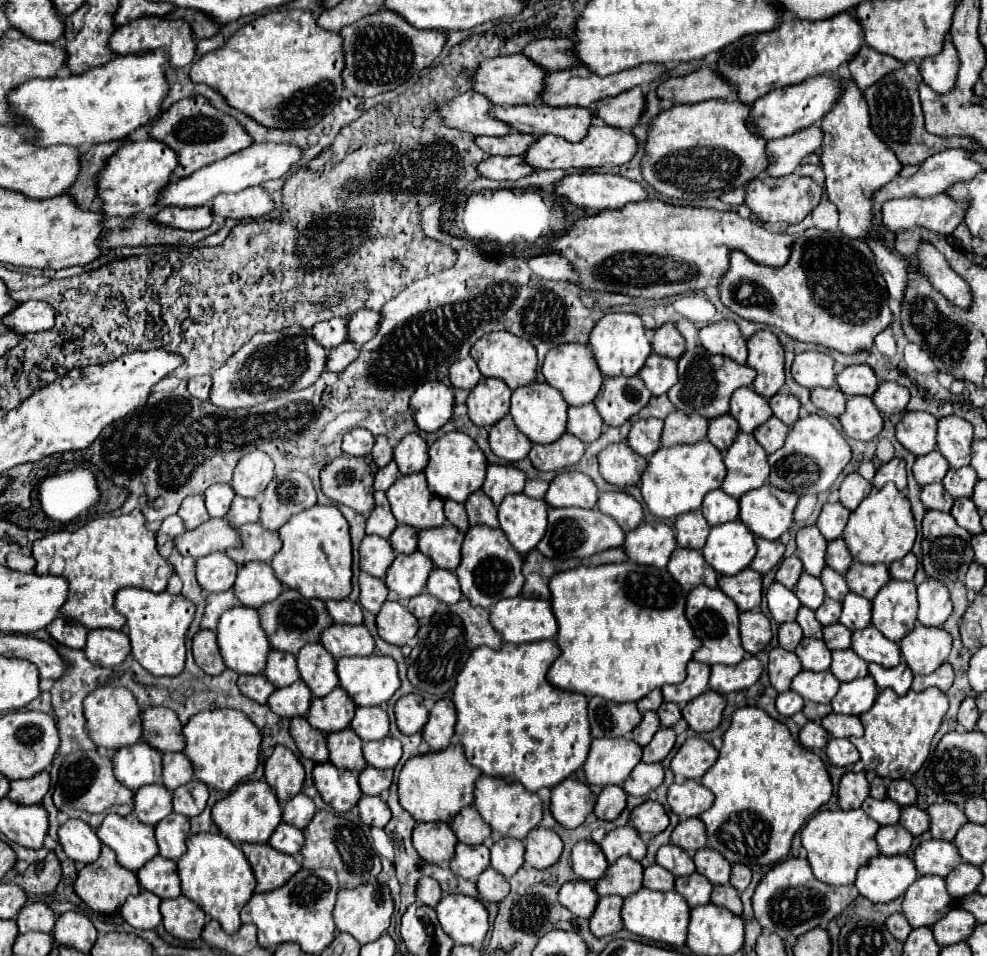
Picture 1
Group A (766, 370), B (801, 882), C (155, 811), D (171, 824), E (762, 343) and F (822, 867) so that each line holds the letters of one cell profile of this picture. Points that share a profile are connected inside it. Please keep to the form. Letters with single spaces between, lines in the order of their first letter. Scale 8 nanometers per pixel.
A E
B
C
D
F

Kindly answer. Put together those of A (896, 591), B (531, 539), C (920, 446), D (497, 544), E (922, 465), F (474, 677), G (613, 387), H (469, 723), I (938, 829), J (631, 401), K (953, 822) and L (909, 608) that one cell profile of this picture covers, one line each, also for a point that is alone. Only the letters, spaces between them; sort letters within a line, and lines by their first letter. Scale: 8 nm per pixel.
A L
B
C
D
E
F H
G J
I K

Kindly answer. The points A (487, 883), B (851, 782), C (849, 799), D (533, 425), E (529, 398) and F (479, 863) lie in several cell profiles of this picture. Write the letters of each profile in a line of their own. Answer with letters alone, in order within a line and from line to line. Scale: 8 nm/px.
A
B C
D E
F

